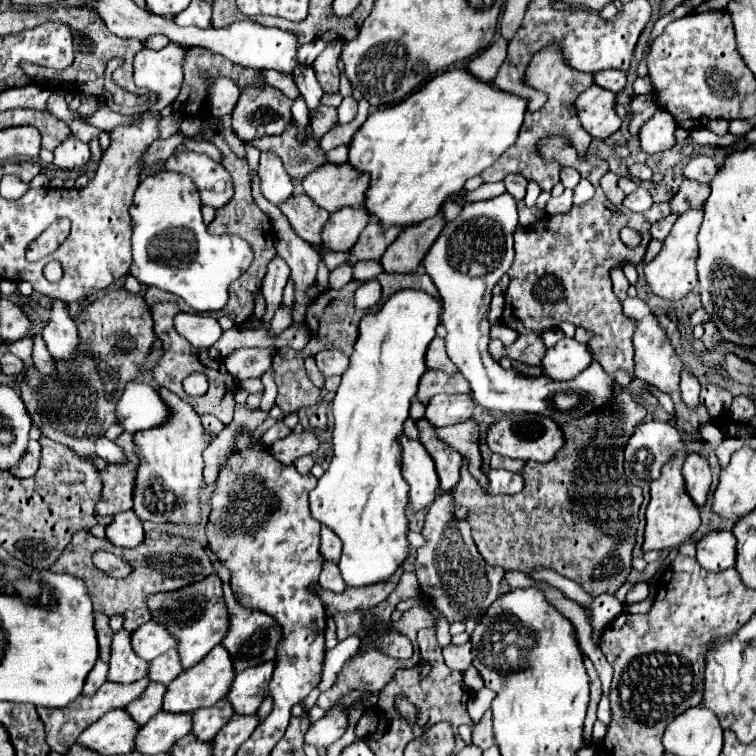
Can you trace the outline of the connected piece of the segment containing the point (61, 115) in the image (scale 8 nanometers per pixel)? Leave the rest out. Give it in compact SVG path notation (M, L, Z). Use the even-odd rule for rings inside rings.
M48 99L48 109L50 109L58 119L62 119L62 121L66 121L66 123L70 123L70 121L74 119L74 113L68 109L68 105L66 105L64 99Z

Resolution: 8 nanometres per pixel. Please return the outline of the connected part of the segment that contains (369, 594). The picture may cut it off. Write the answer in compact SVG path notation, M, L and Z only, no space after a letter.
M400 575L392 577L392 581L386 581L384 585L372 585L372 587L346 587L342 593L326 591L320 585L316 585L316 593L320 593L326 611L330 609L372 609L380 601L384 601L396 587Z

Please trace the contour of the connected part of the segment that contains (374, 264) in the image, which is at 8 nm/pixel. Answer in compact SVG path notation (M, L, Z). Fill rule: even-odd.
M361 261L353 266L353 278L361 282L373 279L383 272L378 261Z

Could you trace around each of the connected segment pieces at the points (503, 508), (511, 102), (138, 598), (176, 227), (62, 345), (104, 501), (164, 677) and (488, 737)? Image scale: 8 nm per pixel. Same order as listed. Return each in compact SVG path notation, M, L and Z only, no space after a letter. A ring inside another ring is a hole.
M614 387L614 405L622 405L622 421L586 421L586 425L578 429L570 429L568 425L560 425L564 433L564 447L554 455L548 463L526 461L522 467L524 489L516 495L488 495L484 489L472 479L466 465L462 469L462 477L458 487L452 491L454 507L466 507L466 521L470 523L474 543L484 557L486 563L502 567L504 571L524 571L530 573L534 567L548 567L578 585L582 585L590 595L600 593L616 593L620 585L626 581L632 571L632 547L634 535L638 529L638 509L642 505L642 489L638 485L630 485L624 475L624 445L632 437L634 429L646 417L646 409L642 409L630 391ZM608 429L606 437L596 437L596 431ZM592 433L592 437L572 437L572 435Z
M452 69L436 75L428 81L428 85L412 93L402 103L370 113L364 125L354 133L348 151L348 163L356 171L370 173L370 185L364 199L368 215L380 221L382 231L390 227L406 229L434 217L446 199L460 193L470 177L488 169L516 141L526 105L526 99L476 81L476 77L472 77L466 69Z
M80 531L80 533L76 533L76 537L72 537L72 541L68 543L68 549L64 549L64 553L56 561L56 565L50 567L50 571L70 573L70 575L82 579L86 589L88 589L88 595L92 599L94 611L102 611L106 615L122 615L124 617L124 629L134 631L138 625L142 625L150 619L148 609L144 609L144 597L148 593L180 589L192 581L198 581L198 579L210 575L214 569L212 569L210 559L206 557L204 549L200 547L200 543L196 539L184 539L184 537L170 535L170 533L148 531L144 541L138 547L120 549L120 547L110 545L106 539L96 539L88 531ZM98 549L110 551L110 553L122 557L124 561L128 561L132 567L132 573L124 579L112 579L110 575L100 571L92 563L92 553Z
M158 171L142 179L130 205L132 217L132 265L130 275L140 279L148 287L164 289L176 297L182 297L196 311L220 311L228 303L228 287L252 265L252 247L238 235L212 235L208 233L202 213L200 195L194 181L174 171Z
M52 297L50 303L52 303L50 319L42 331L42 337L44 337L46 347L52 353L52 357L68 361L68 359L72 359L76 345L80 345L78 333L76 333L76 323L72 321L68 307L62 299Z
M122 433L116 443L120 447L124 447L130 463L128 465L108 465L104 471L100 471L102 475L102 495L98 501L98 511L94 513L96 517L106 517L106 515L116 515L118 511L126 511L132 509L134 501L132 501L132 491L134 491L134 479L136 479L136 471L140 465L138 459L138 451L134 445L134 433Z
M170 649L150 663L148 679L162 683L162 685L168 685L172 679L178 677L180 671L182 671L182 665L180 665L178 653L176 653L176 649Z
M492 711L484 713L480 725L472 729L472 743L480 749L488 749L494 743L494 729L492 729Z

